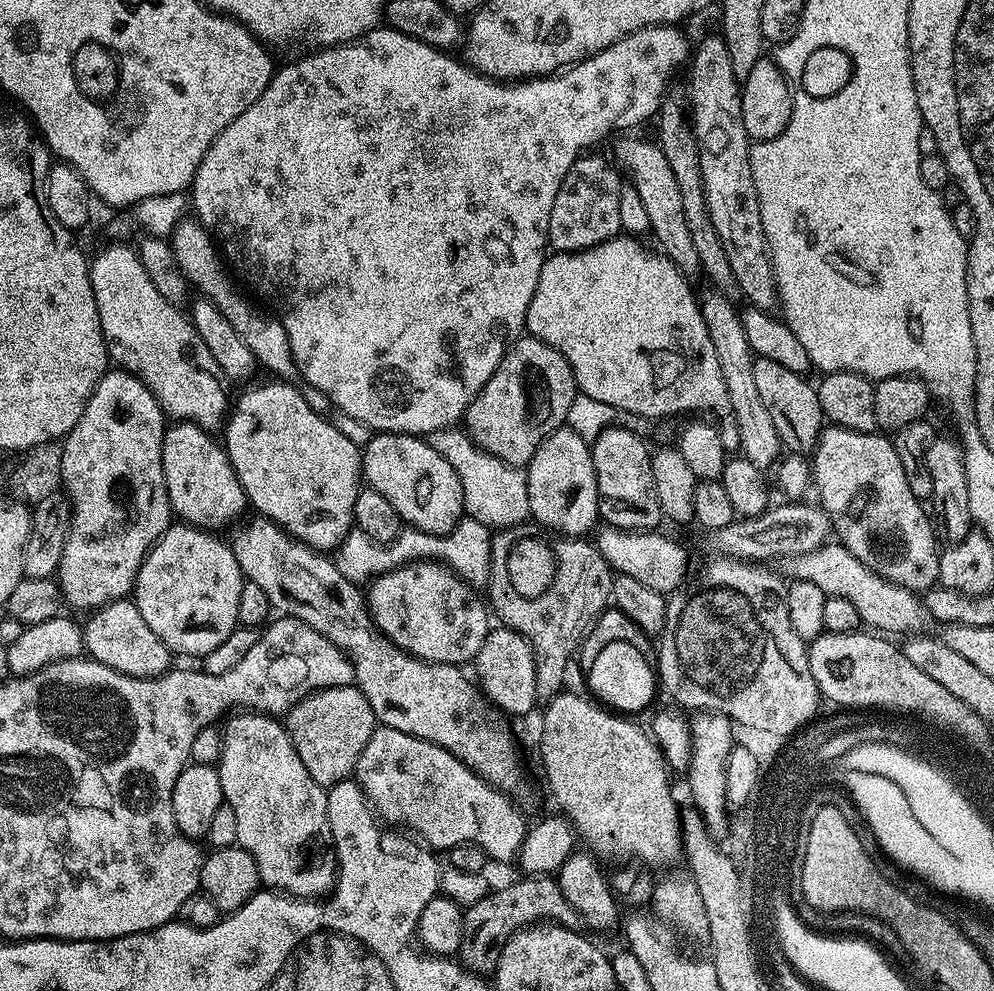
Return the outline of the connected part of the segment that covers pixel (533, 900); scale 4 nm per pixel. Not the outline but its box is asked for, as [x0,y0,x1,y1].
[458,875,582,974]

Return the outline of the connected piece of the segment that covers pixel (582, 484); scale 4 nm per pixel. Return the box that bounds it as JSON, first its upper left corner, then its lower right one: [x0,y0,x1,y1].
[526,426,600,538]

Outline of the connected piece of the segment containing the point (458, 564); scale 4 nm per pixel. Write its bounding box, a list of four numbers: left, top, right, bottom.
[334,516,492,588]

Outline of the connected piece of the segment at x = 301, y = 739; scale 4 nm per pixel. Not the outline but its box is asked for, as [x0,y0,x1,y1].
[282,684,378,790]

